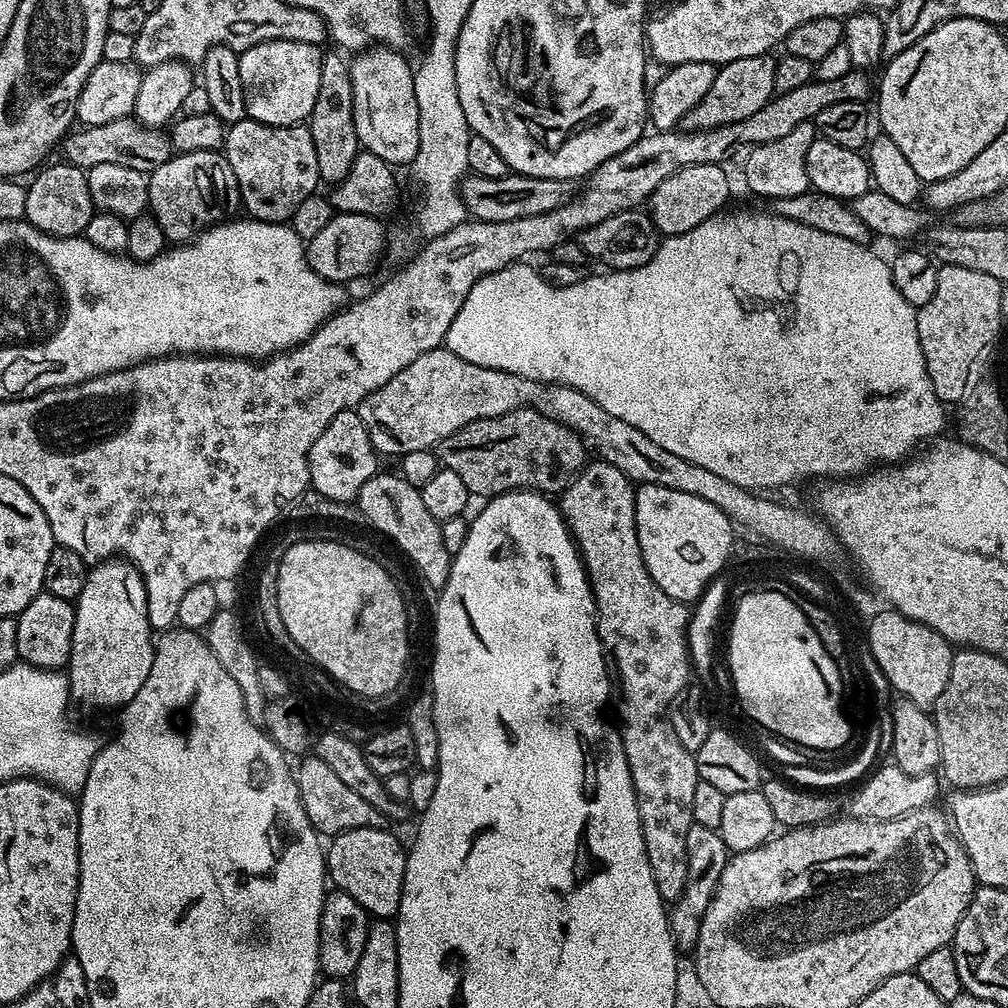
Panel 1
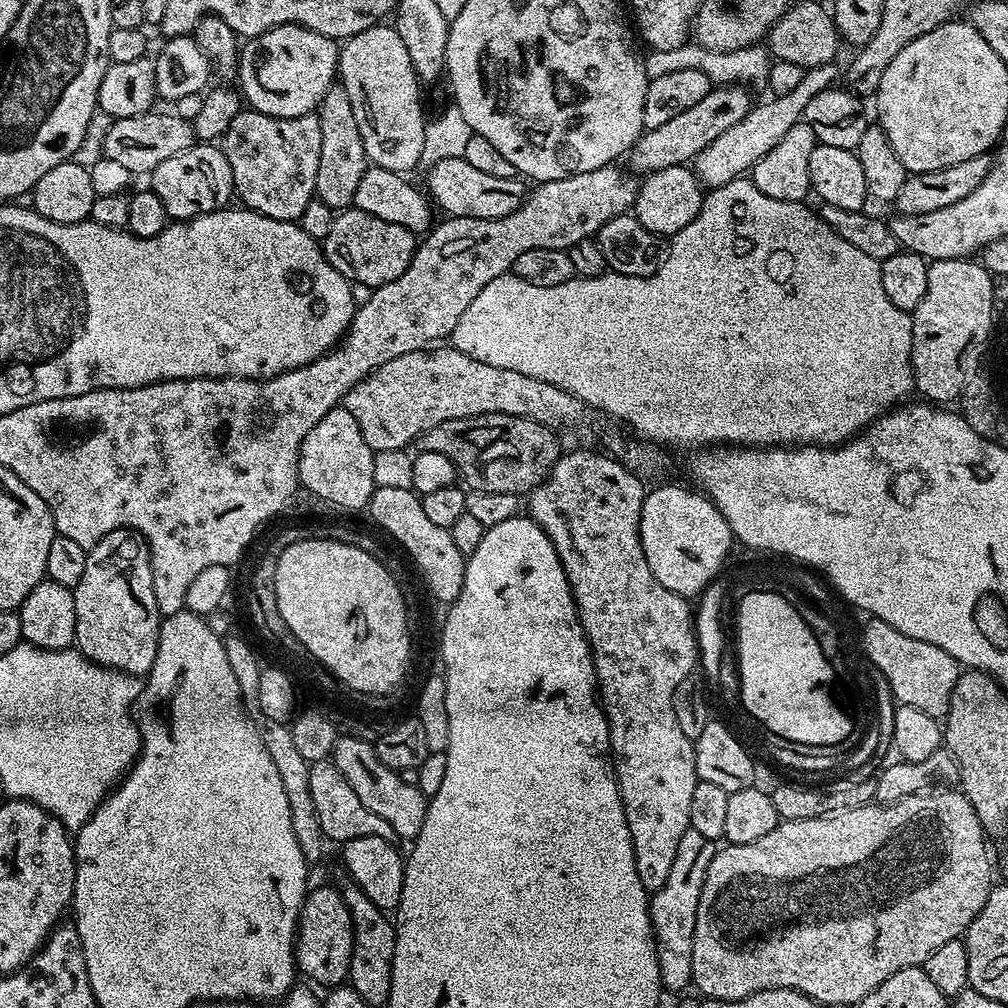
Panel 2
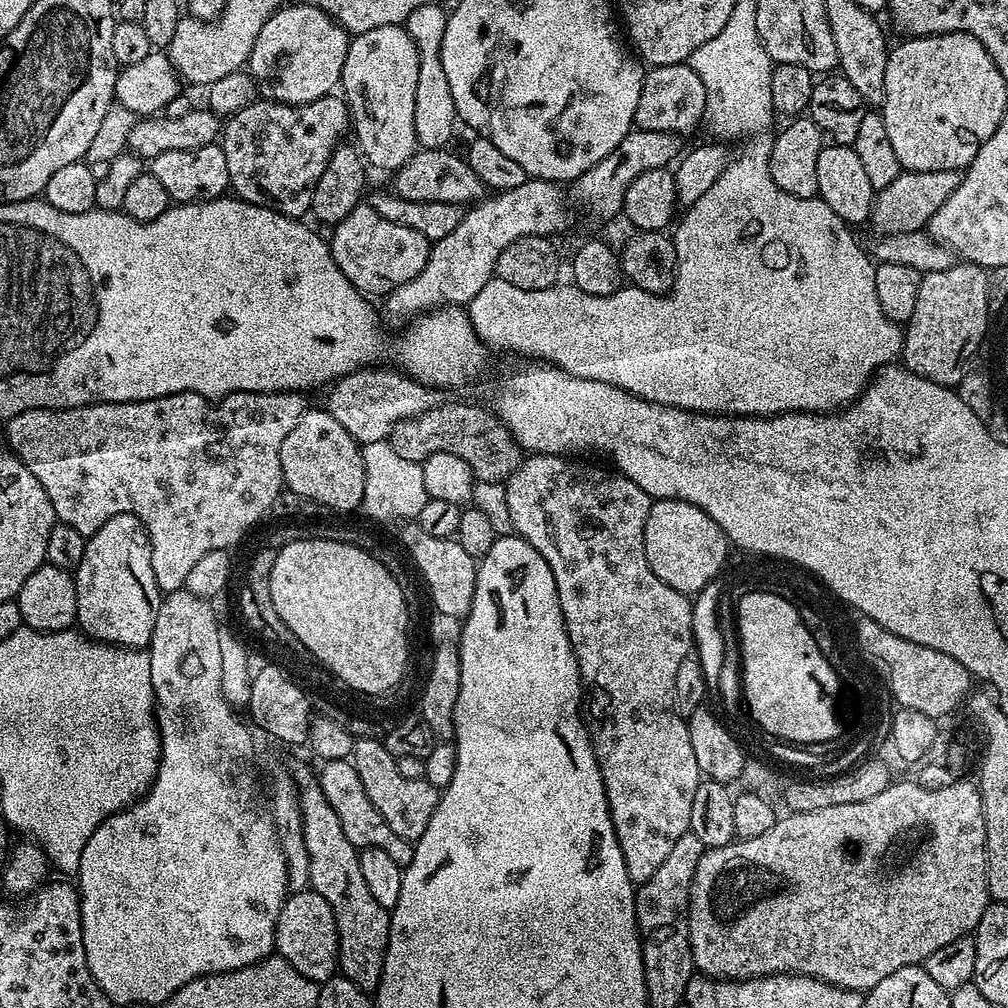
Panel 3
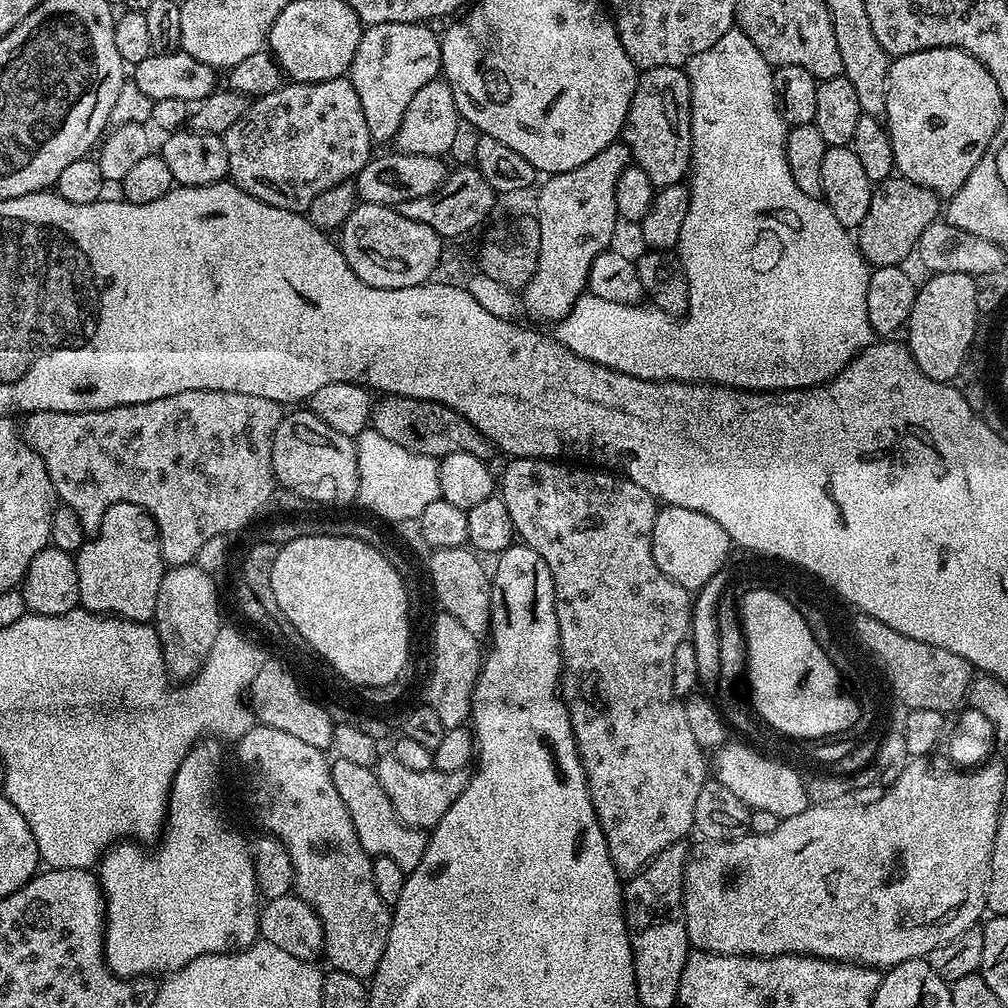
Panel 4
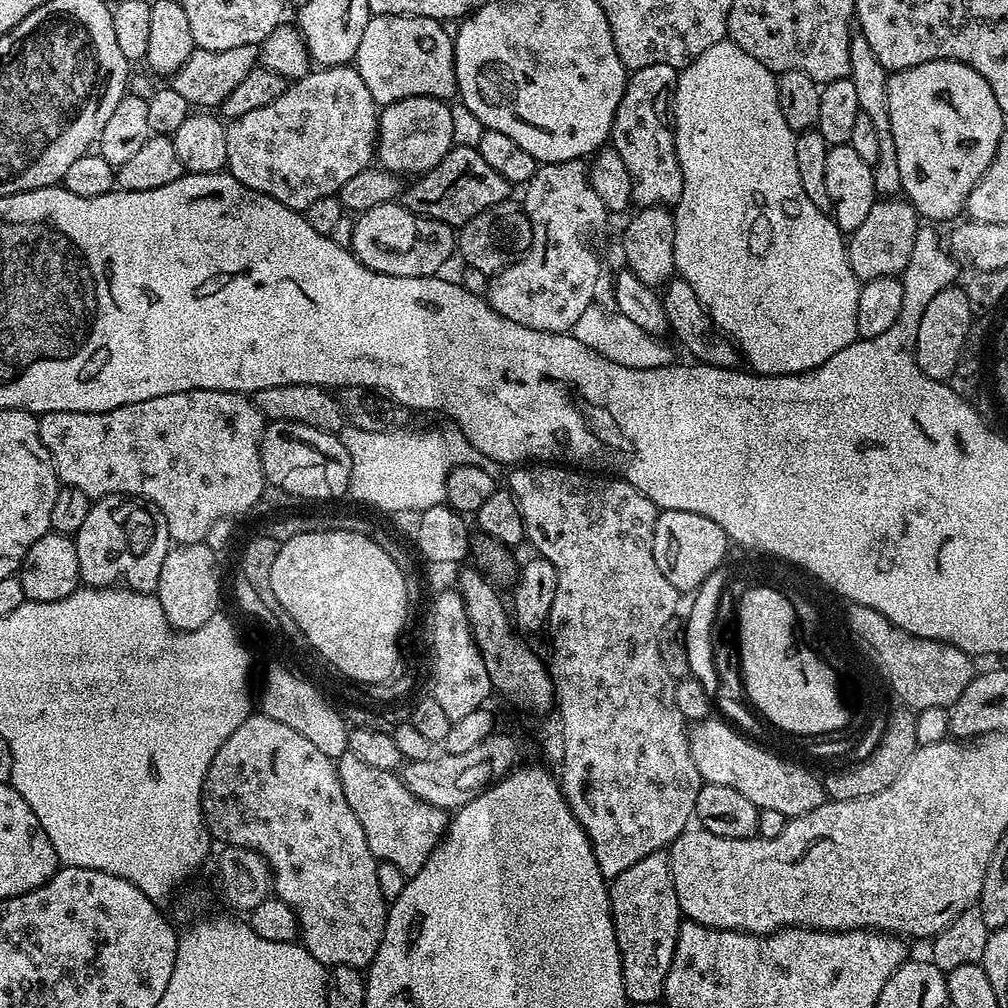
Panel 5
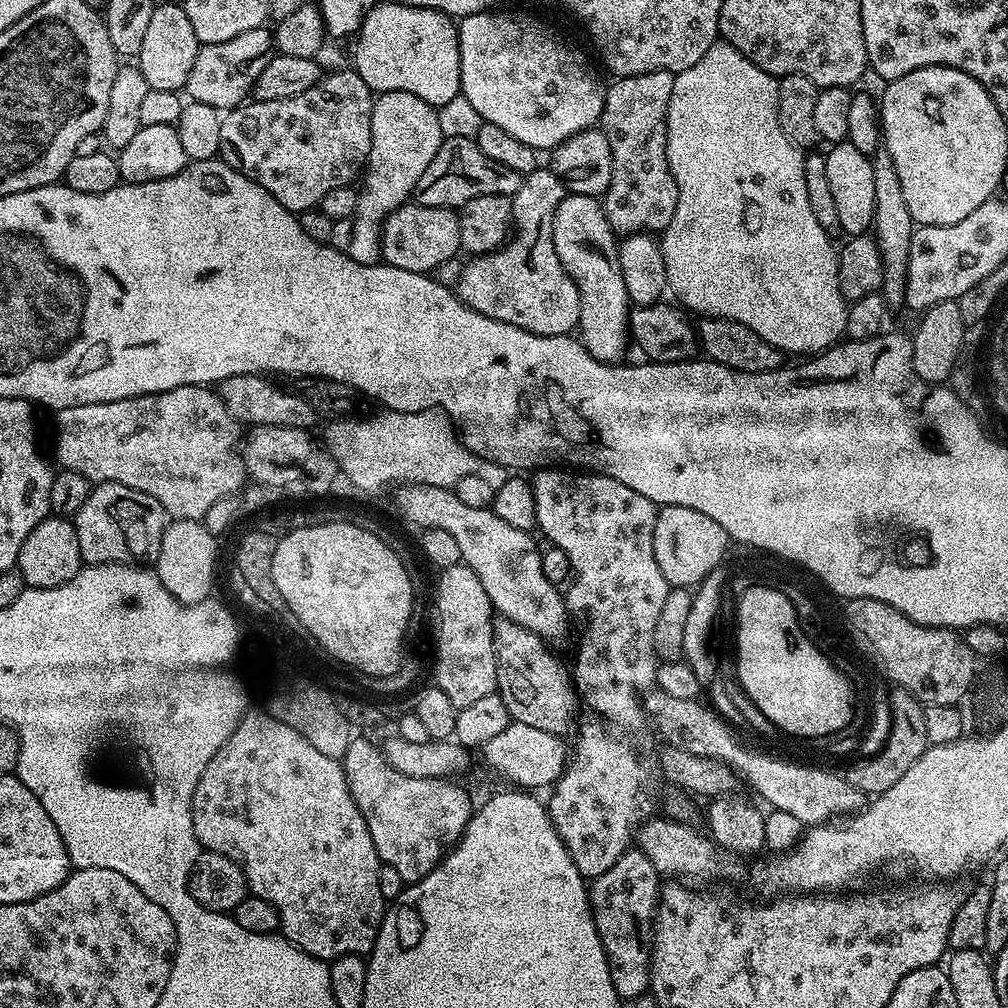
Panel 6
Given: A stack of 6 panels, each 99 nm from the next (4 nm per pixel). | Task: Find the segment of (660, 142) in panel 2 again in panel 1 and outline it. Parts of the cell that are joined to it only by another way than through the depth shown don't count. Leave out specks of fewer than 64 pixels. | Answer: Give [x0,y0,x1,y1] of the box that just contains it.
[682,55,776,132]

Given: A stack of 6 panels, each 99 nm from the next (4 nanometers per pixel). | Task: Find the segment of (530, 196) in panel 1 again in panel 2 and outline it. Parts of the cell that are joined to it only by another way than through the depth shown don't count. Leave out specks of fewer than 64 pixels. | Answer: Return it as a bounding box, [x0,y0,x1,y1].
[427,156,526,220]

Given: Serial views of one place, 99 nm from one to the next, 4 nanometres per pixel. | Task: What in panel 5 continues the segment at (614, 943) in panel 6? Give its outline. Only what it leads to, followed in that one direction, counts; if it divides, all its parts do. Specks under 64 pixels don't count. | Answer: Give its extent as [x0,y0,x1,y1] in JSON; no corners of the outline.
[608,851,682,1006]

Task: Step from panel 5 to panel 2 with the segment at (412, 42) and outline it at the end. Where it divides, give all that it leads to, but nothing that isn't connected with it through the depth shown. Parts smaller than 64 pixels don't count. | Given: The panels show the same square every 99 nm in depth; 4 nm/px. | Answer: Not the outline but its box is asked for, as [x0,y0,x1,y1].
[338,22,426,174]

